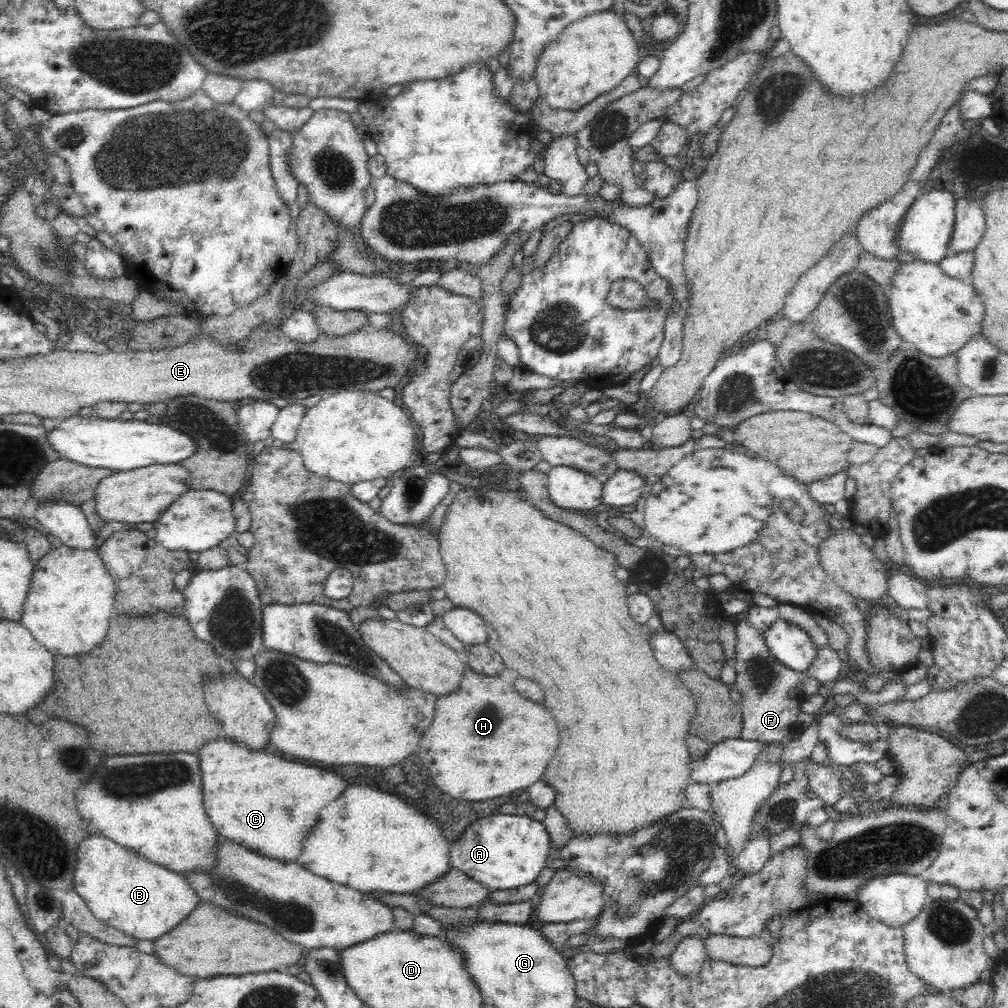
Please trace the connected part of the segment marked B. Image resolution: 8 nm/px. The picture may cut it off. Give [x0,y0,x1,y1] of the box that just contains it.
[73,831,200,941]

